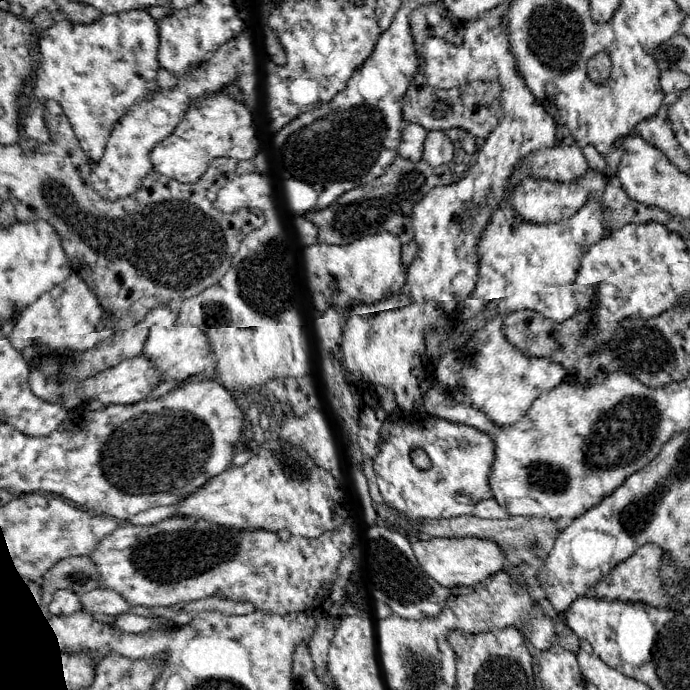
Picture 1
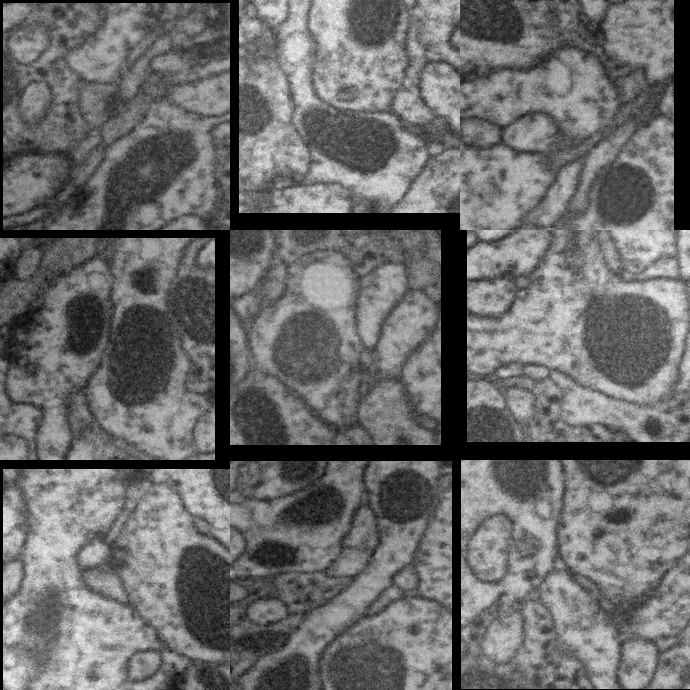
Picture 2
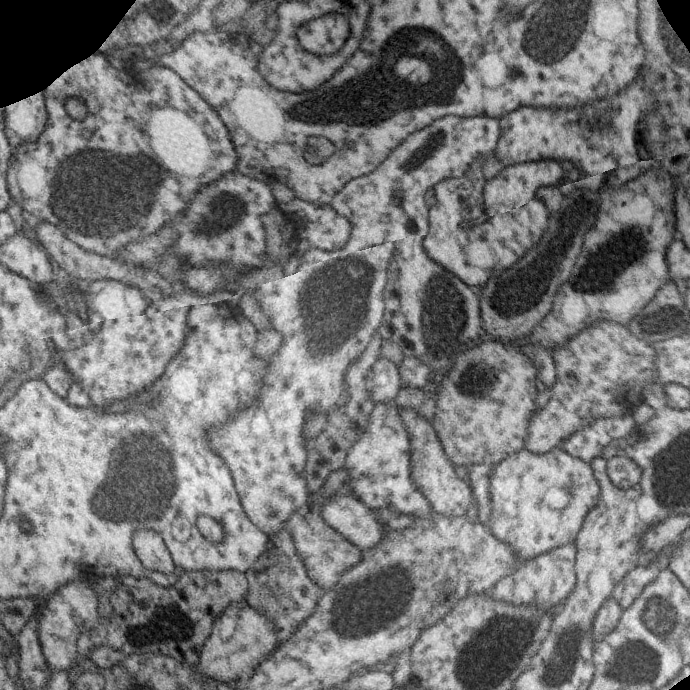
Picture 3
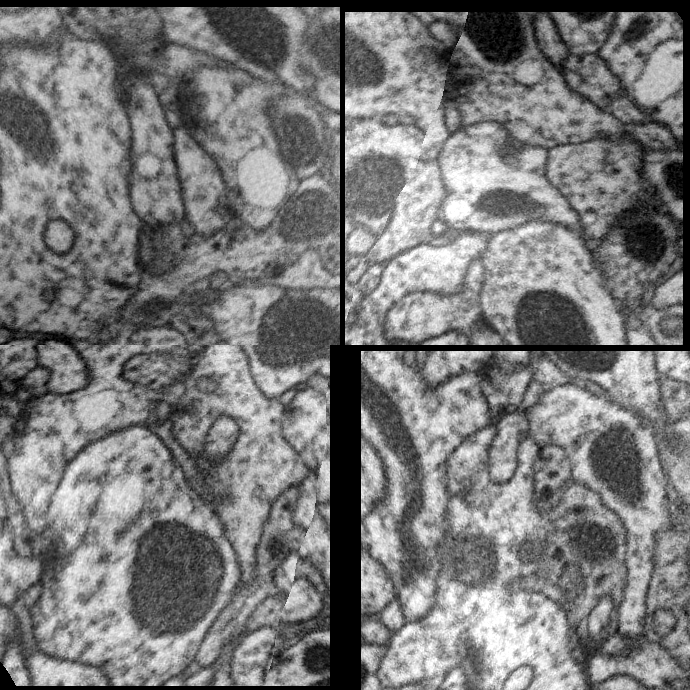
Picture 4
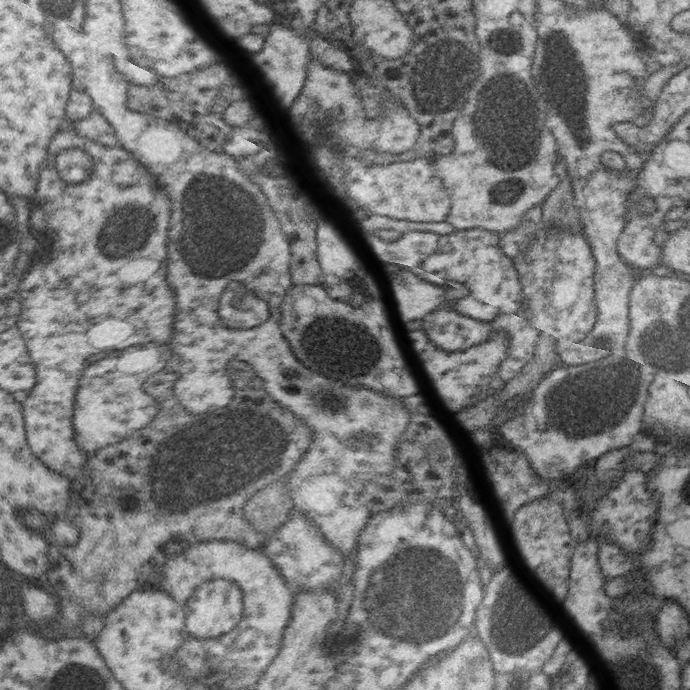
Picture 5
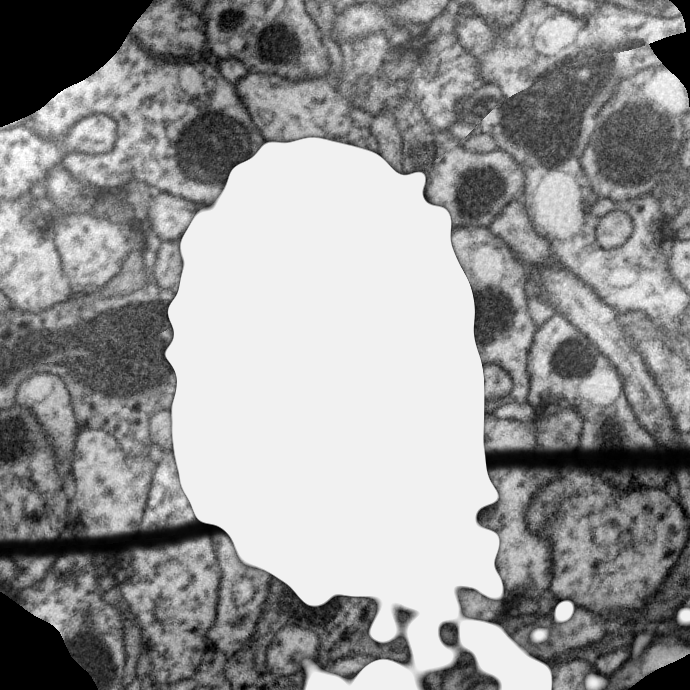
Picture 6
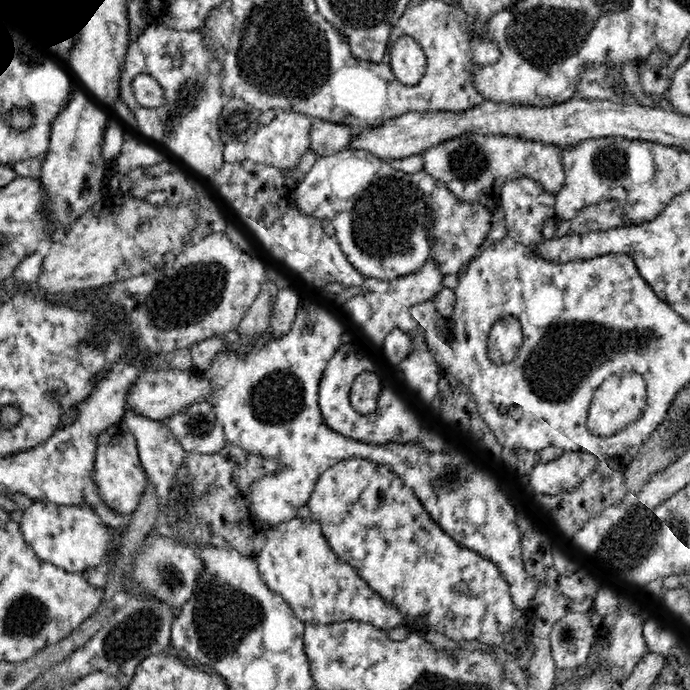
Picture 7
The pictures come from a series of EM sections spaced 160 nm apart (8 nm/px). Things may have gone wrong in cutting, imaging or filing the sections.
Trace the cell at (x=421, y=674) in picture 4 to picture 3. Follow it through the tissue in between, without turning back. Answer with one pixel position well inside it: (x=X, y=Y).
(x=81, y=479)

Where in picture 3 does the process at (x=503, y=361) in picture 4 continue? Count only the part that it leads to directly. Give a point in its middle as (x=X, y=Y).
(x=378, y=462)

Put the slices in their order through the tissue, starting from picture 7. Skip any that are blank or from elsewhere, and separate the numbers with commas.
7, 6, 1, 5, 2, 4, 3

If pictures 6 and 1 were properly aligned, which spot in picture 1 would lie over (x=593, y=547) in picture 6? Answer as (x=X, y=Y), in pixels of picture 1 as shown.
(x=676, y=272)

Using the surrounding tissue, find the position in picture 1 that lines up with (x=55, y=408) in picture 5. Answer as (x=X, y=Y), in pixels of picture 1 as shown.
(x=160, y=115)

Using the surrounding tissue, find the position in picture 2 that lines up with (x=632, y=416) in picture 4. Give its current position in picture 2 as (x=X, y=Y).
(x=107, y=391)

